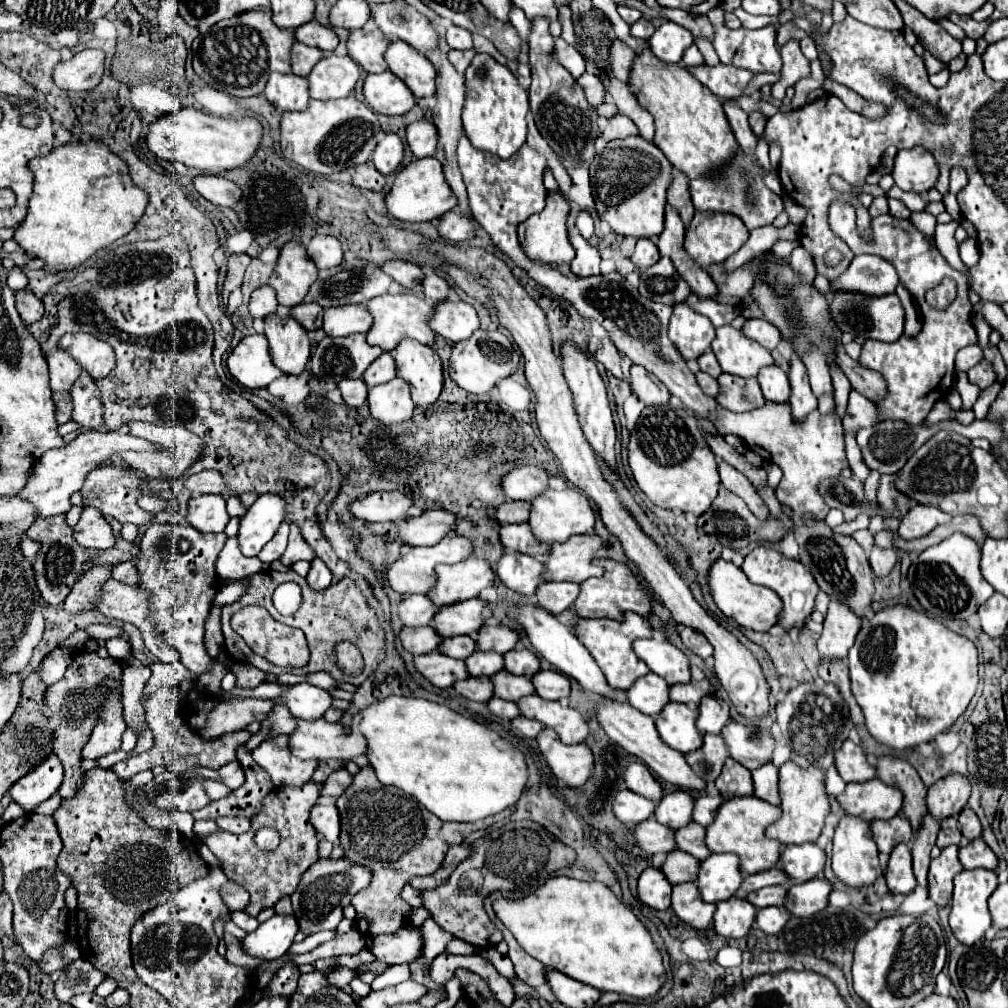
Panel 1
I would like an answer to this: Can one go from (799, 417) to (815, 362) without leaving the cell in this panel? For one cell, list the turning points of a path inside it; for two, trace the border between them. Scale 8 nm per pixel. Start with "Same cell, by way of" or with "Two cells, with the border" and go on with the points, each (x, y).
Two cells, with the border (801, 358), (807, 369), (807, 378), (809, 378), (811, 390), (814, 392), (815, 398), (817, 398)

